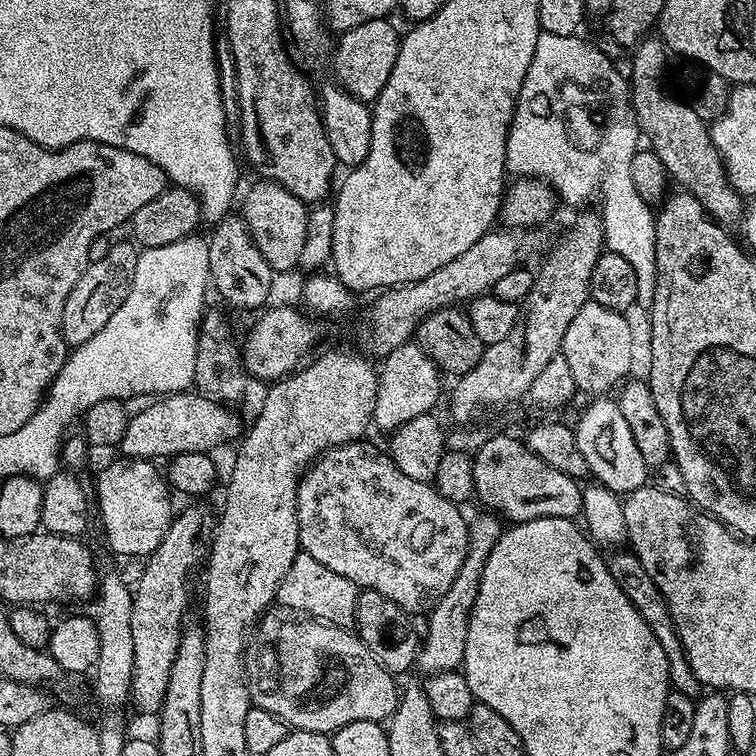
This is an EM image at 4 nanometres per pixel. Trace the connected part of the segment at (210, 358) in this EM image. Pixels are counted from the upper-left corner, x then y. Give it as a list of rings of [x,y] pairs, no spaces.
[[[209,307],[200,320],[198,353],[195,359],[195,389],[222,404],[238,407],[240,414],[254,418],[262,412],[269,385],[243,369],[239,347],[232,340],[232,332],[223,314]]]

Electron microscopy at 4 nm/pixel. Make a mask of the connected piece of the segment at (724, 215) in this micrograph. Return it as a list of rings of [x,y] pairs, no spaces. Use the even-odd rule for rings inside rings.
[[[645,38],[631,49],[630,54],[632,113],[640,125],[643,139],[652,143],[649,144],[650,150],[662,162],[669,177],[675,183],[677,180],[680,183],[677,185],[690,193],[713,220],[724,226],[732,223],[735,225],[742,216],[742,197],[733,190],[732,183],[728,181],[724,163],[714,146],[705,117],[698,115],[687,99],[679,100],[664,77],[664,67],[668,64],[668,56],[670,57],[669,49],[659,38]]]

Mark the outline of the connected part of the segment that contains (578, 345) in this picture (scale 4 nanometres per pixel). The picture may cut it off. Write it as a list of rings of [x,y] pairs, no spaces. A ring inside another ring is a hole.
[[[589,299],[582,310],[574,314],[574,322],[566,326],[562,354],[581,393],[600,396],[612,387],[613,391],[631,373],[628,371],[632,368],[632,328],[628,318],[625,313],[606,310],[606,306],[598,306],[598,302]]]

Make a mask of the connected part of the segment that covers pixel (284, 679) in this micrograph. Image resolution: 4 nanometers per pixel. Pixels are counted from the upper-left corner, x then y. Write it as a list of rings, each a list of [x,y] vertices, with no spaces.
[[[268,614],[259,621],[258,627],[254,632],[254,639],[250,644],[250,651],[246,656],[246,679],[248,682],[248,699],[255,707],[262,710],[270,710],[278,718],[282,718],[288,723],[289,729],[302,732],[323,732],[331,734],[342,726],[350,722],[366,722],[367,720],[387,721],[392,713],[396,711],[396,701],[398,699],[398,687],[394,681],[393,673],[383,668],[377,660],[372,657],[370,650],[358,639],[355,631],[346,628],[335,628],[332,624],[326,624],[323,620],[313,620],[311,618],[288,618],[283,620],[280,616]]]

